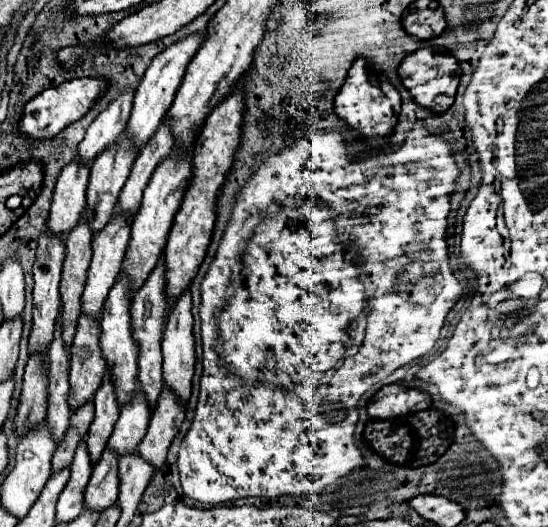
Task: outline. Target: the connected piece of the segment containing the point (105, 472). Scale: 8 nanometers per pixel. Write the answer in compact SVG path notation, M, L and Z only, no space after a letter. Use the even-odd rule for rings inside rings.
M103 451L99 463L93 467L91 479L85 489L83 505L91 511L105 511L115 503L119 495L119 475L117 475L117 455L113 451Z

